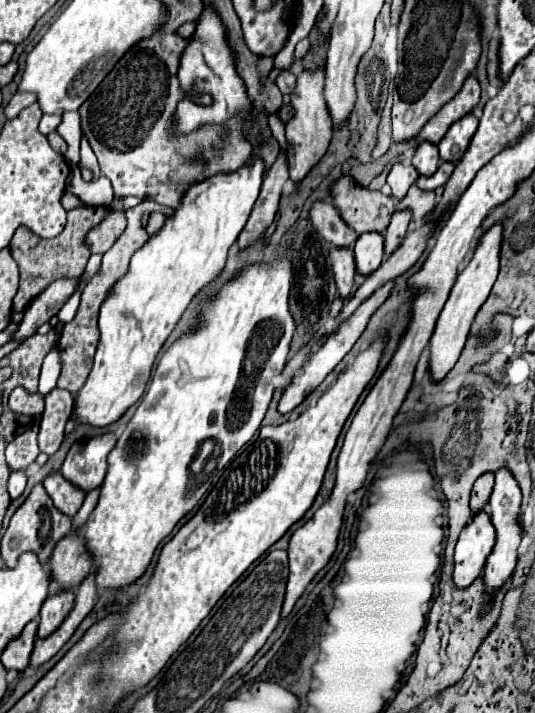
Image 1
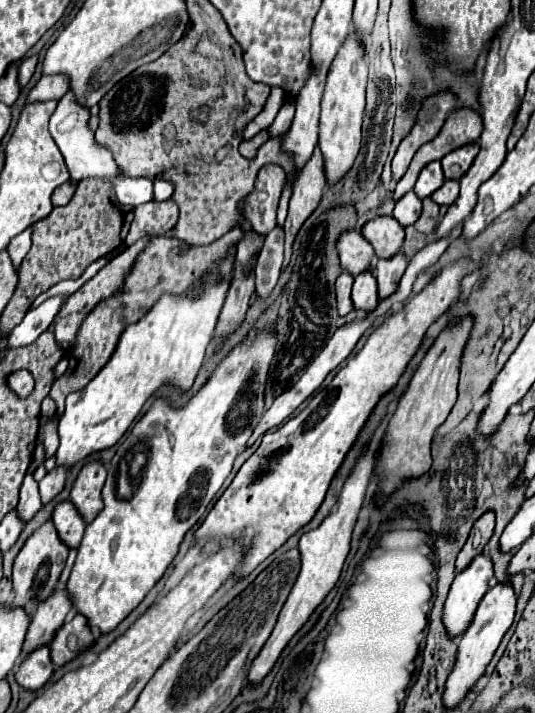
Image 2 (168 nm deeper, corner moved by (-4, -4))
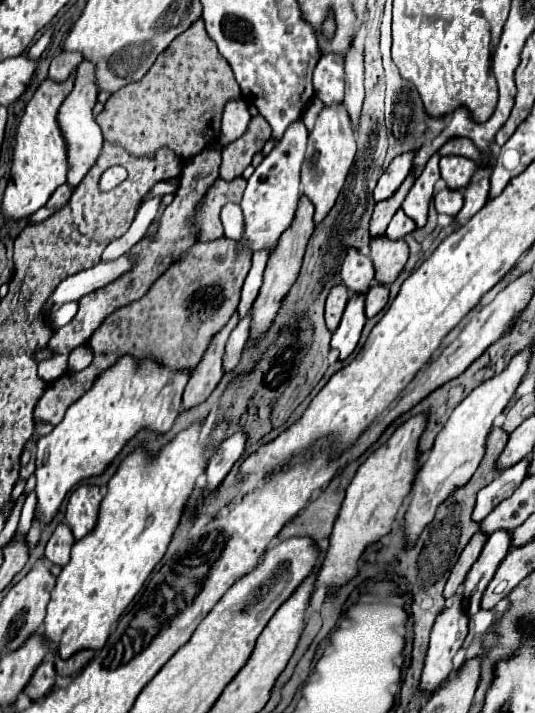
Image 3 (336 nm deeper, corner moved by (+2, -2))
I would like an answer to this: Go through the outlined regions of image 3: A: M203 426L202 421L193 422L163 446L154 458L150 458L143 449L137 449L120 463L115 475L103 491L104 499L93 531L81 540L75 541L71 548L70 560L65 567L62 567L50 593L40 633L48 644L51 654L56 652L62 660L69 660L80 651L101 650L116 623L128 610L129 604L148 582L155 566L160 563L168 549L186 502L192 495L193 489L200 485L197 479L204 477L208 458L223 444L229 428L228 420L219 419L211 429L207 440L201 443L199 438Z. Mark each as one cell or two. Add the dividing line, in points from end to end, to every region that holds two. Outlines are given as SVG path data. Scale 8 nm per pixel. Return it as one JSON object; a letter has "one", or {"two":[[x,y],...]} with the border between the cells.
{"A":"one"}

